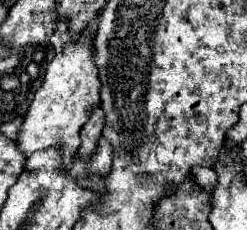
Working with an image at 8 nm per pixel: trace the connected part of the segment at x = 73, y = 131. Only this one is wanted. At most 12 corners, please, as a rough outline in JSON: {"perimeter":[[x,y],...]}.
{"perimeter":[[94,32],[50,42],[56,58],[28,108],[20,150],[62,144],[64,168],[100,104]]}

